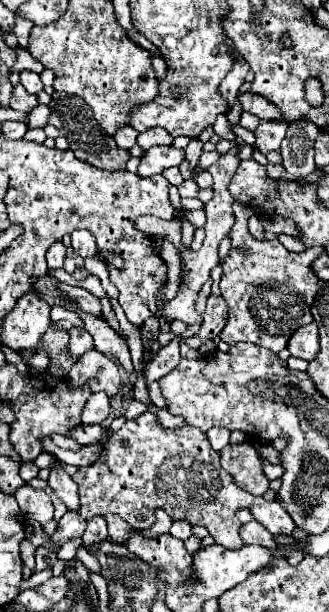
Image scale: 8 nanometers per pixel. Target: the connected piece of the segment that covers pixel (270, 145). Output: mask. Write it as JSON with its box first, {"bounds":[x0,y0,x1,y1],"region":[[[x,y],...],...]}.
{"bounds":[254,119,288,155],"region":[[[270,119],[270,121],[260,121],[256,133],[256,143],[254,147],[260,149],[264,155],[268,151],[280,151],[280,143],[286,135],[288,123],[282,119]]]}

